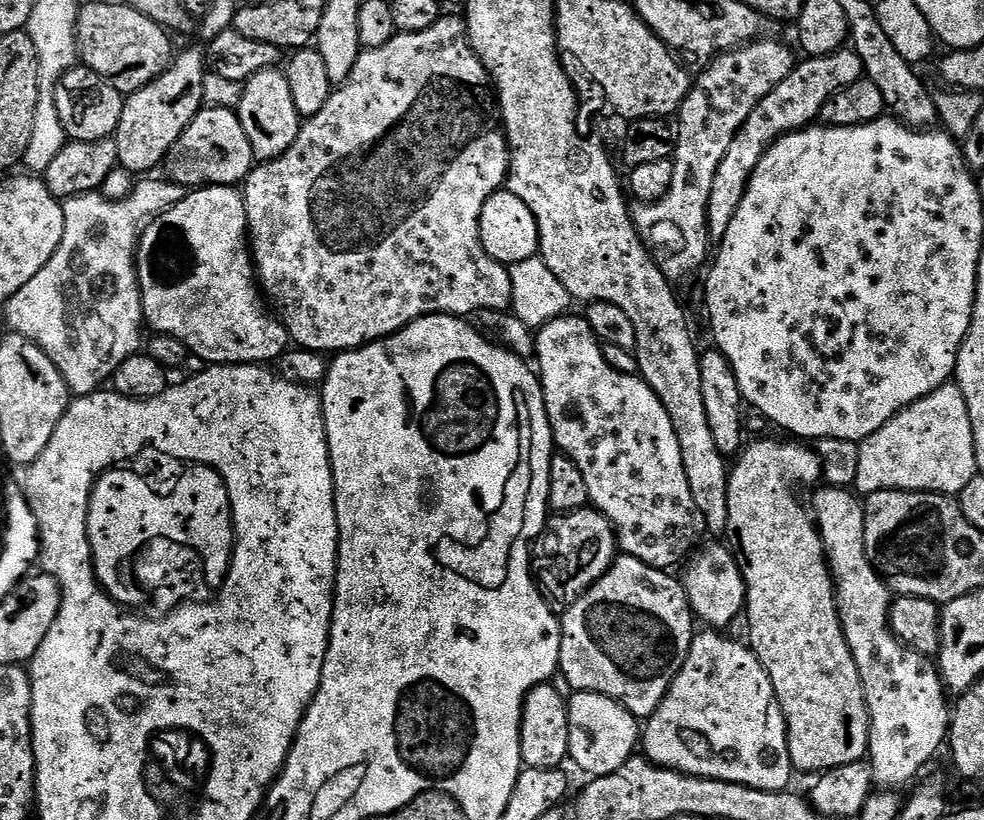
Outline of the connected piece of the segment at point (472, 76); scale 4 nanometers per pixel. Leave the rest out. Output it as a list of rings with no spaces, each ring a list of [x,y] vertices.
[[[448,14],[441,15],[440,20],[434,22],[434,26],[426,26],[426,30],[418,30],[417,32],[397,32],[396,35],[390,38],[390,42],[386,42],[386,46],[378,46],[377,48],[369,48],[361,51],[358,62],[354,62],[354,70],[350,74],[350,78],[345,84],[339,85],[339,87],[333,91],[332,97],[326,102],[326,106],[322,106],[322,110],[318,110],[318,114],[307,117],[307,119],[301,123],[298,138],[292,143],[290,150],[286,150],[281,156],[273,160],[257,163],[252,171],[248,173],[247,178],[242,181],[244,209],[246,210],[246,218],[248,219],[247,239],[250,241],[250,251],[254,261],[254,272],[258,277],[258,284],[262,289],[263,295],[270,301],[275,315],[288,331],[289,341],[291,341],[296,348],[308,348],[312,352],[319,352],[321,354],[335,354],[337,352],[346,352],[350,348],[360,348],[363,344],[370,343],[371,340],[380,340],[384,336],[400,332],[410,322],[414,322],[423,316],[443,314],[445,316],[468,318],[471,317],[471,312],[473,312],[473,314],[479,314],[486,311],[505,311],[512,303],[510,274],[505,265],[499,264],[497,260],[490,258],[490,254],[486,254],[486,250],[480,241],[480,215],[482,214],[482,206],[486,206],[488,199],[491,198],[495,192],[499,192],[505,187],[507,178],[508,137],[504,135],[492,77],[489,76],[488,72],[484,69],[484,63],[480,61],[479,56],[476,55],[475,50],[472,48],[472,44],[468,40],[468,25],[461,17],[459,20],[456,16],[448,16]]]

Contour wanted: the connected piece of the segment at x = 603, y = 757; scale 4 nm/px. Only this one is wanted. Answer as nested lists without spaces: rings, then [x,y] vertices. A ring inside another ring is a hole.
[[[573,691],[571,695],[572,697],[569,695],[566,700],[568,705],[568,755],[571,763],[574,762],[582,771],[589,772],[587,775],[592,778],[617,772],[637,751],[638,741],[642,736],[642,728],[637,717],[632,716],[630,710],[626,710],[618,702],[602,694]]]

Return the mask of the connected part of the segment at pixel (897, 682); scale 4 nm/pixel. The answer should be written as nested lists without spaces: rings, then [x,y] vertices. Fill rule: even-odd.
[[[820,486],[813,492],[816,493],[812,496],[810,512],[824,543],[828,571],[832,574],[836,590],[836,609],[840,615],[840,625],[864,687],[868,707],[866,760],[872,769],[872,782],[880,790],[900,790],[903,784],[911,785],[917,779],[915,776],[935,758],[936,751],[945,747],[950,723],[950,700],[948,704],[949,697],[946,695],[944,682],[940,679],[939,667],[929,657],[913,654],[905,648],[897,640],[891,624],[888,623],[890,588],[872,565],[870,558],[866,558],[864,506],[861,497],[853,494],[847,487]]]

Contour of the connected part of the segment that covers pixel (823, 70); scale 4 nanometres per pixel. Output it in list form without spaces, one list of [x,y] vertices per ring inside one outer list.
[[[851,50],[834,52],[830,56],[814,56],[804,58],[792,69],[792,73],[746,118],[746,122],[736,132],[734,142],[730,142],[730,150],[726,150],[726,158],[722,158],[722,166],[718,166],[718,174],[714,174],[714,186],[710,190],[710,206],[708,207],[709,241],[719,244],[729,230],[730,222],[736,213],[736,207],[748,189],[748,179],[751,178],[758,162],[764,157],[764,151],[780,136],[809,127],[819,117],[822,106],[840,88],[858,82],[864,76],[864,67],[858,54]]]

